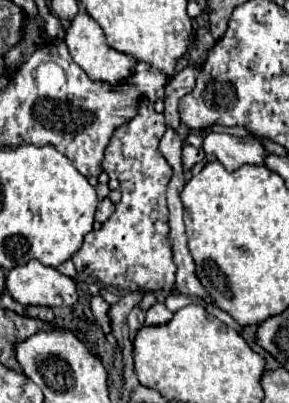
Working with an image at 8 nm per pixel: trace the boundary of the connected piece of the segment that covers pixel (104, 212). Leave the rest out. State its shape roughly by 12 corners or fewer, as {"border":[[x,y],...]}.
{"border":[[106,197],[98,203],[96,221],[104,223],[114,213],[114,203]]}

